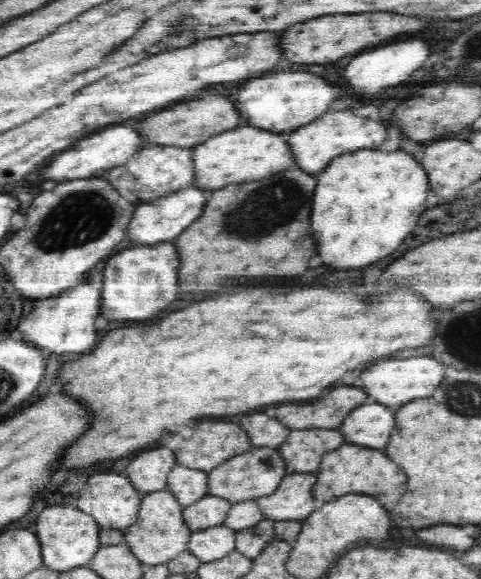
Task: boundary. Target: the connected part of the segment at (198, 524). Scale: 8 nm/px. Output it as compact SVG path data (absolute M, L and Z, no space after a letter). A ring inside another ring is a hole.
M206 496L184 508L184 523L191 532L222 526L232 504L218 496Z

